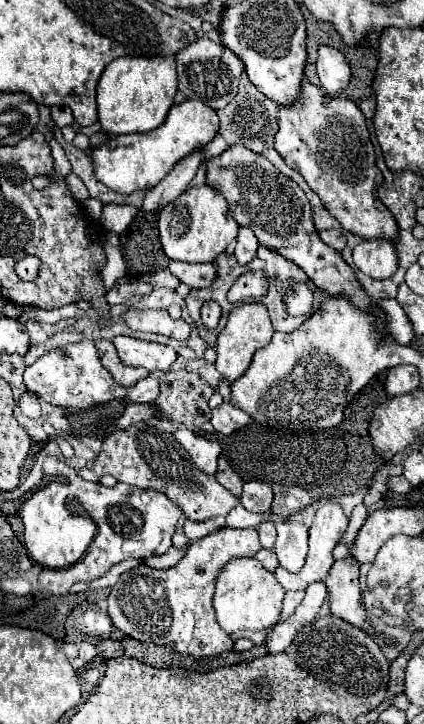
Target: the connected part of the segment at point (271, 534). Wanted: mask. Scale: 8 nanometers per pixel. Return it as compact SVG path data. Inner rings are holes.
M262 522L258 526L258 536L260 536L260 546L262 548L272 548L276 542L276 528L272 522Z

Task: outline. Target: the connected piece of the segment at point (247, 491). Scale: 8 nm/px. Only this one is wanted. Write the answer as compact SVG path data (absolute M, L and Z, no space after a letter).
M250 480L244 484L244 492L240 498L240 504L248 510L248 512L270 512L270 504L272 504L272 490L266 482L258 482L258 480Z

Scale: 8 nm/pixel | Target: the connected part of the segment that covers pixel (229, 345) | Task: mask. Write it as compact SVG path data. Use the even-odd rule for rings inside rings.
M250 302L250 304L234 308L228 316L224 330L218 334L216 370L228 382L234 382L236 378L240 378L246 372L246 368L250 366L250 362L254 358L254 352L268 346L272 334L274 334L274 328L272 328L272 322L270 322L270 314L268 314L268 308L262 302Z

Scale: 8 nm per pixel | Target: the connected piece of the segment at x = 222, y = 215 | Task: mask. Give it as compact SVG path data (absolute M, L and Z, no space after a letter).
M208 184L192 186L184 194L180 194L174 202L166 204L158 214L158 230L162 250L170 260L180 260L188 264L214 262L218 254L226 250L226 246L236 238L238 222L228 214L226 198L218 194L218 190Z

